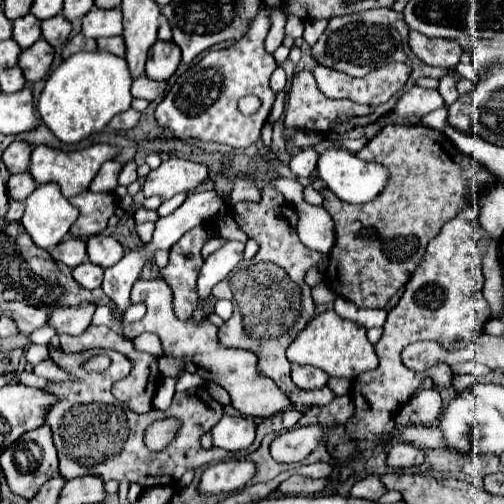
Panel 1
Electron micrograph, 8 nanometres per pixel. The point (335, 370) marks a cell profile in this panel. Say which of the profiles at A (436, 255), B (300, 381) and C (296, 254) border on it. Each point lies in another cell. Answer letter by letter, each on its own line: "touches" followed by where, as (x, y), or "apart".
A: touches (371, 369)
B: touches (314, 367)
C: touches (295, 339)

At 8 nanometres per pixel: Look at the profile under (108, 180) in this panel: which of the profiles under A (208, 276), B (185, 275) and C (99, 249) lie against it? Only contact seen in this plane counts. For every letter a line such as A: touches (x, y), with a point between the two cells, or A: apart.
A: apart
B: apart
C: apart

